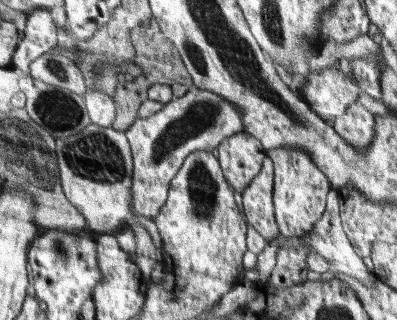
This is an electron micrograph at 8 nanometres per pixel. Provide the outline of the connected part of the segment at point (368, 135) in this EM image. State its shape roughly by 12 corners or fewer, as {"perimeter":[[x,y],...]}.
{"perimeter":[[351,103],[332,121],[336,132],[357,150],[375,136],[375,116]]}

